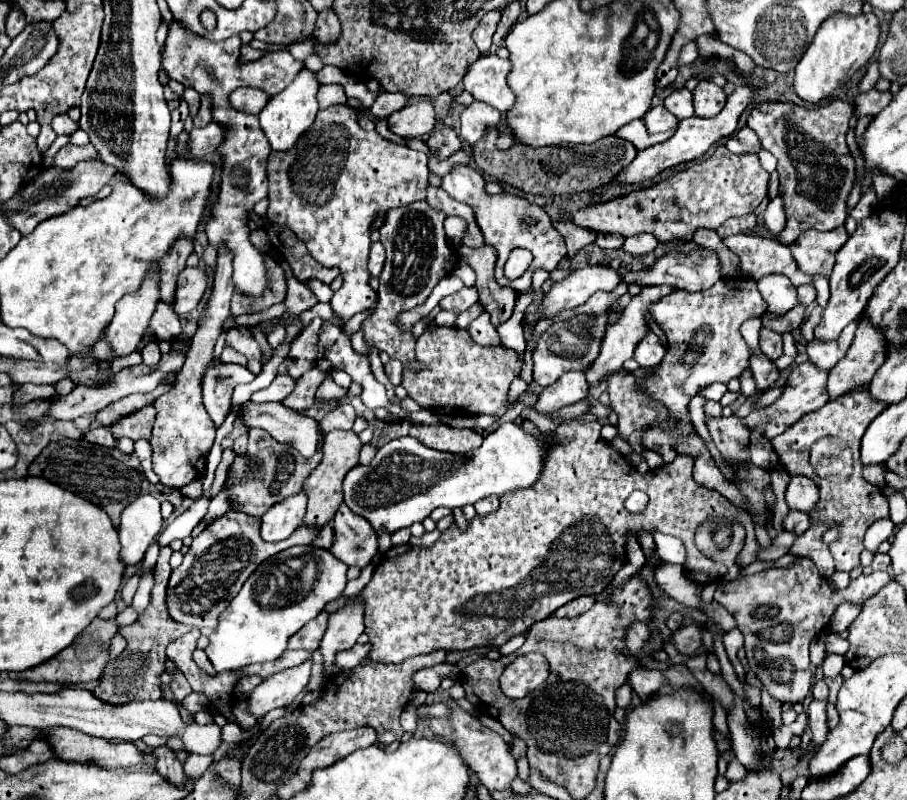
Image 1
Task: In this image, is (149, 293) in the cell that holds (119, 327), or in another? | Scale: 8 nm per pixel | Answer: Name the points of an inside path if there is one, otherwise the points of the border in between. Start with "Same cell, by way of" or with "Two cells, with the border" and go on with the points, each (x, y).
Same cell, by way of (132, 311)

